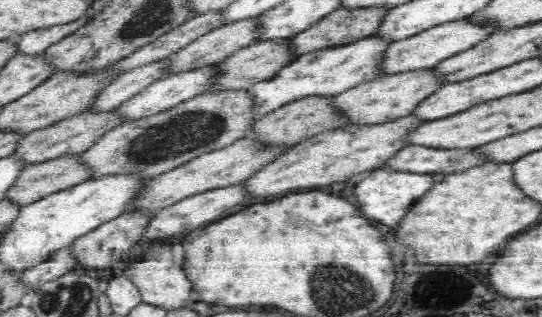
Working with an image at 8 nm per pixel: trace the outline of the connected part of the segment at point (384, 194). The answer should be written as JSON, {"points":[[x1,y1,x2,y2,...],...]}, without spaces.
{"points":[[384,166,357,178,351,184,353,202,366,218,396,226,406,211,434,184,431,174,420,174,411,170,400,170]]}

